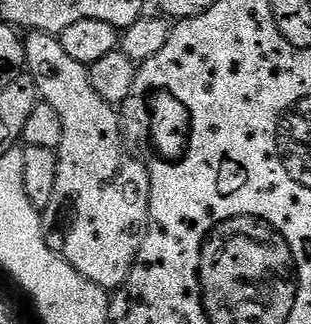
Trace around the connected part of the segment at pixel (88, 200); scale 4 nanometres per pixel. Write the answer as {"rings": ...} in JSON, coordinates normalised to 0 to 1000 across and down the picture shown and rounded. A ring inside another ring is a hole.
{"rings":[[[96,99],[80,108],[84,133],[84,216],[93,238],[109,244],[109,262],[119,265],[132,312],[151,315],[167,333],[180,333],[193,370],[206,370],[206,432],[183,463],[186,528],[180,531],[180,602],[190,614],[212,611],[212,623],[225,633],[225,701],[212,710],[212,750],[193,759],[196,781],[206,787],[212,812],[232,827],[244,827],[244,840],[257,840],[257,852],[270,852],[283,864],[296,864],[296,877],[325,883],[344,901],[363,901],[379,886],[395,883],[405,858],[418,849],[418,830],[431,824],[431,806],[444,796],[450,765],[469,738],[469,719],[482,691],[482,543],[466,500],[424,491],[405,478],[405,438],[399,423],[399,392],[383,343],[334,312],[322,296],[322,284],[309,284],[309,272],[296,272],[296,247],[289,244],[289,219],[273,204],[244,198],[244,185],[232,185],[232,173],[219,173],[219,160],[206,160],[196,127],[167,105],[129,105]]]}

